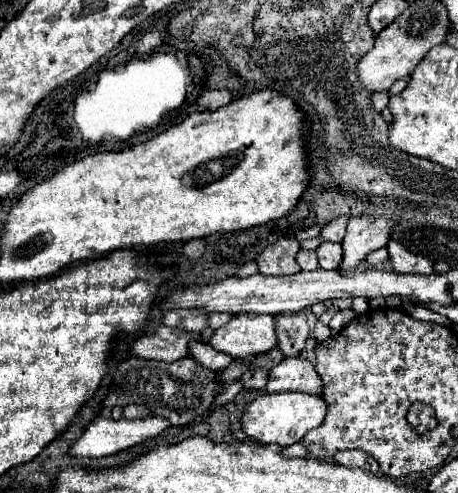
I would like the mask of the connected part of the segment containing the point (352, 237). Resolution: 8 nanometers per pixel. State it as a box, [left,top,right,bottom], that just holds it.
[338,216,390,274]

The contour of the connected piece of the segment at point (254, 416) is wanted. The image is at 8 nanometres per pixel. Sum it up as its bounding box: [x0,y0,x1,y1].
[242,392,326,446]

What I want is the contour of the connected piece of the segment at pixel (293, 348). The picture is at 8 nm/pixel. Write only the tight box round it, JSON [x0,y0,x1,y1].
[274,314,310,356]

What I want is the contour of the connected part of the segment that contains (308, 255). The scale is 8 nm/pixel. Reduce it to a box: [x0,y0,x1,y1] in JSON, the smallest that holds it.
[296,250,318,270]

